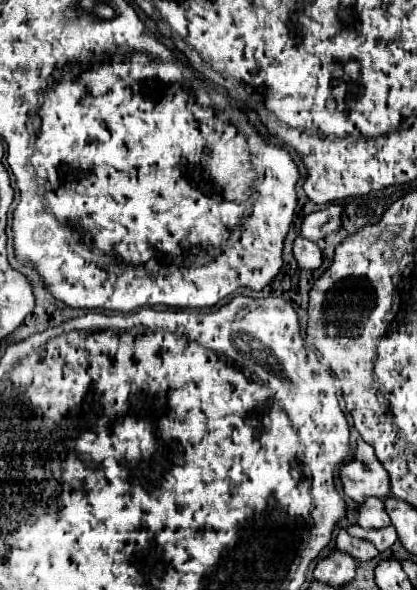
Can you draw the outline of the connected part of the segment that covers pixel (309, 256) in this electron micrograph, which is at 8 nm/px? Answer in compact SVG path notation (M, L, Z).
M301 235L293 243L293 255L301 269L317 269L323 263L323 253L321 253L319 245Z

